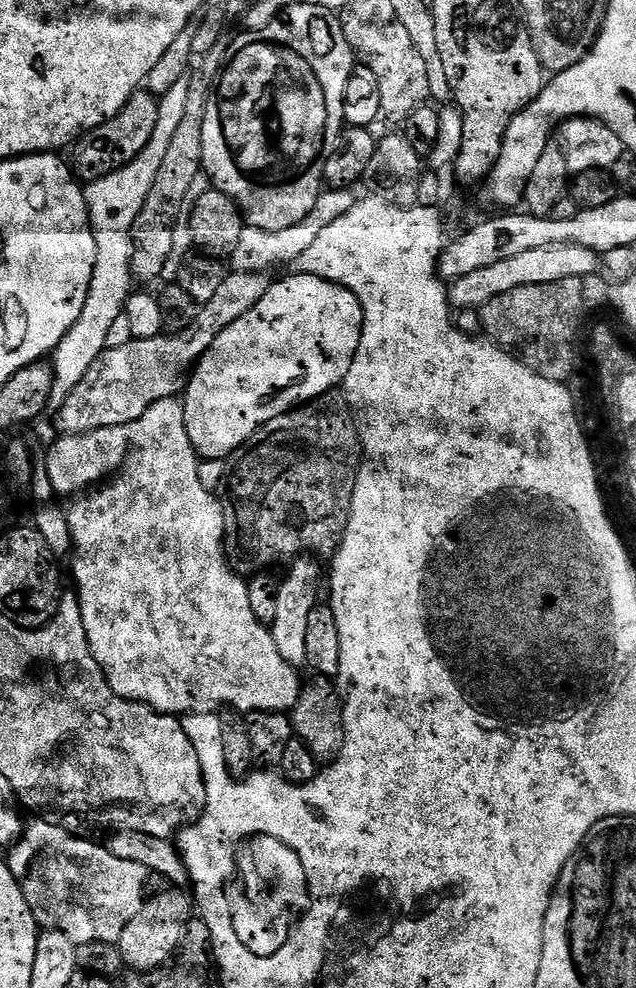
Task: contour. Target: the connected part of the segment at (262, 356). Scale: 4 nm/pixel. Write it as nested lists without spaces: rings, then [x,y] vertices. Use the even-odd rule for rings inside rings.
[[[297,274],[277,284],[276,281],[269,283],[262,302],[214,338],[214,346],[197,362],[182,393],[186,434],[190,434],[190,442],[201,461],[227,461],[235,457],[236,451],[262,426],[302,404],[329,395],[335,384],[336,387],[343,385],[344,375],[350,370],[350,362],[362,338],[363,321],[358,298],[334,282]]]

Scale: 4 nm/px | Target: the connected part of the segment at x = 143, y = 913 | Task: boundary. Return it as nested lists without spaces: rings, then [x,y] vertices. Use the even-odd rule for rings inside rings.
[[[172,886],[167,890],[169,892],[160,892],[157,896],[149,895],[142,910],[134,914],[134,918],[130,918],[130,922],[122,930],[118,947],[125,969],[132,972],[153,972],[167,964],[184,943],[188,924],[194,919],[194,900],[179,887]]]

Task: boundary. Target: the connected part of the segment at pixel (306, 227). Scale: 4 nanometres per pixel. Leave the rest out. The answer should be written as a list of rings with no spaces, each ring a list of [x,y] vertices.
[[[349,189],[323,191],[318,198],[318,202],[315,203],[314,208],[307,215],[307,218],[302,223],[299,223],[298,226],[291,227],[288,230],[272,232],[246,226],[241,237],[238,238],[237,245],[228,257],[231,269],[242,273],[265,273],[270,271],[270,268],[288,264],[292,261],[293,263],[299,261],[300,256],[306,252],[307,248],[311,247],[311,243],[322,234],[322,230],[326,226],[330,226],[332,222],[340,218],[347,210],[353,208],[356,201],[356,196],[353,194],[354,192]]]

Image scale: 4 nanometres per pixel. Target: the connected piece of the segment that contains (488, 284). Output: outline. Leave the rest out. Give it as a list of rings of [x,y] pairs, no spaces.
[[[556,245],[542,250],[529,250],[528,253],[518,254],[517,257],[506,258],[497,265],[474,270],[471,274],[451,283],[448,293],[449,305],[455,311],[479,310],[484,308],[494,298],[516,290],[519,286],[545,285],[547,282],[561,281],[563,278],[588,278],[588,275],[598,272],[600,268],[599,255],[584,247],[576,245]]]

